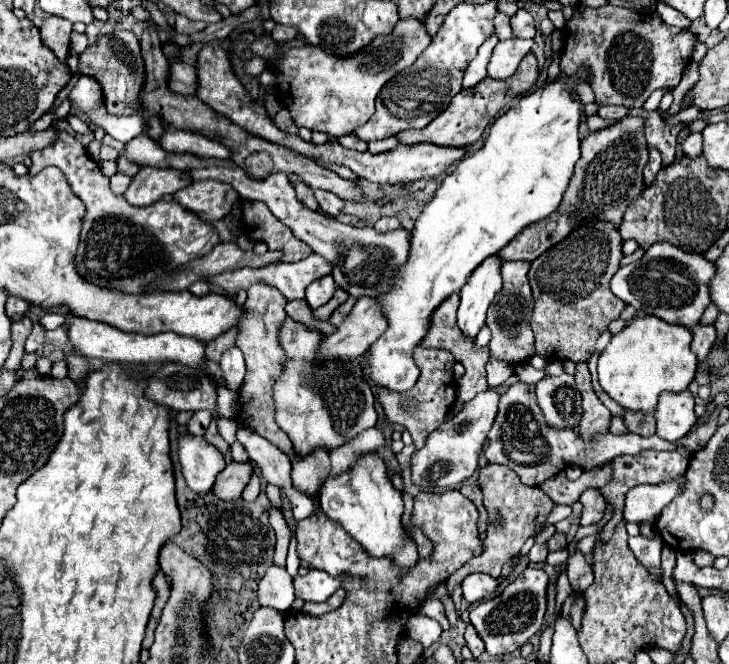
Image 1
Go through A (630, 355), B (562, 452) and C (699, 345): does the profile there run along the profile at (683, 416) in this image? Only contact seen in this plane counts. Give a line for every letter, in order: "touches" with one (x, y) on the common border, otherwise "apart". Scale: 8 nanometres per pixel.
A: touches (667, 391)
B: touches (665, 439)
C: apart

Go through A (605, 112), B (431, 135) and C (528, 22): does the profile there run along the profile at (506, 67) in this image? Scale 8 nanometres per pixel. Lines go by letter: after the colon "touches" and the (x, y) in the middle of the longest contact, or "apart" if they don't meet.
A: apart
B: touches (512, 73)
C: touches (523, 38)

